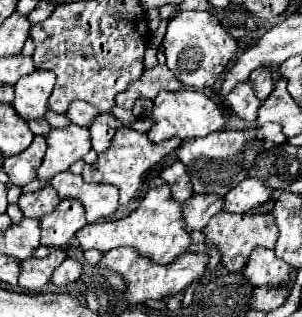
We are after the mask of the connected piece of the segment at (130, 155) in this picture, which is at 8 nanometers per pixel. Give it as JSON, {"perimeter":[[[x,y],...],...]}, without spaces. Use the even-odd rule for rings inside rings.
{"perimeter":[[[119,128],[111,140],[111,146],[99,154],[97,162],[95,164],[85,164],[83,168],[83,178],[87,178],[89,182],[107,182],[107,184],[113,184],[119,188],[119,196],[121,196],[121,204],[127,204],[137,188],[141,186],[141,176],[145,174],[145,170],[149,170],[155,162],[159,162],[163,156],[167,156],[169,152],[173,152],[177,146],[181,144],[179,138],[169,138],[165,142],[151,142],[147,138],[147,134],[141,134],[141,132],[135,132],[135,130],[129,130],[129,128]]]}

